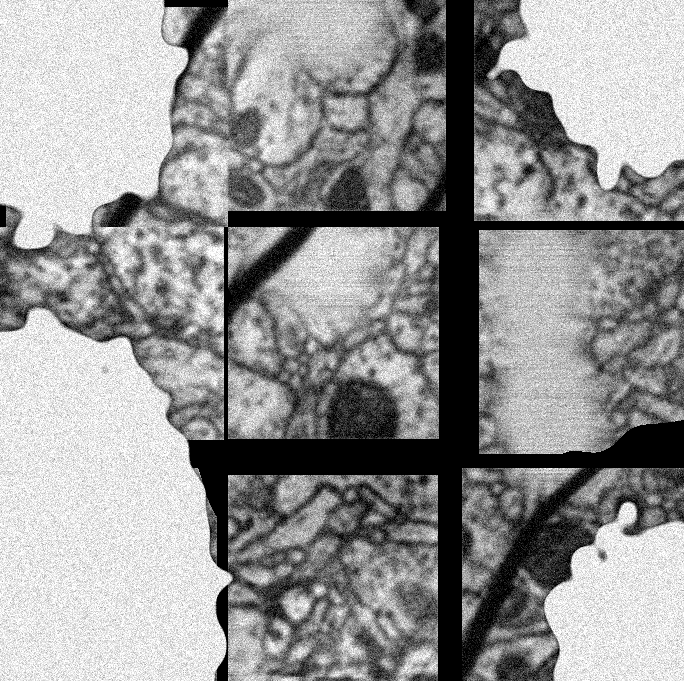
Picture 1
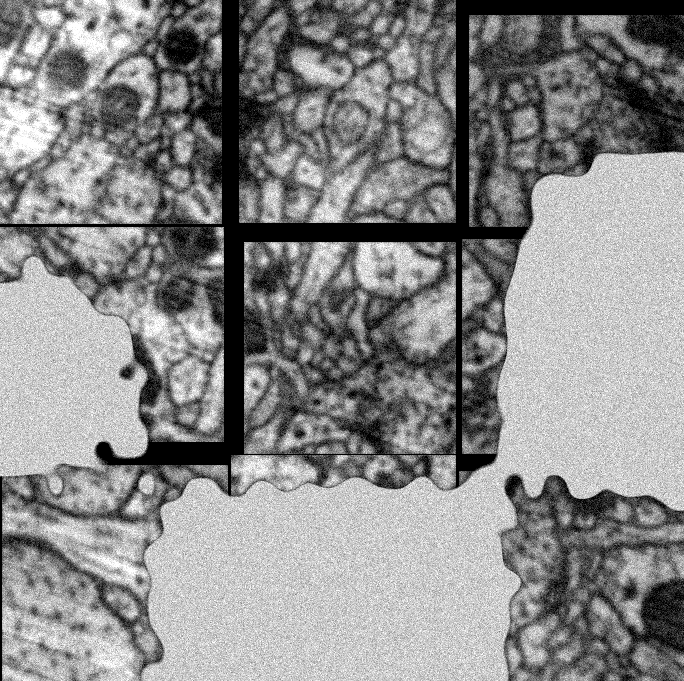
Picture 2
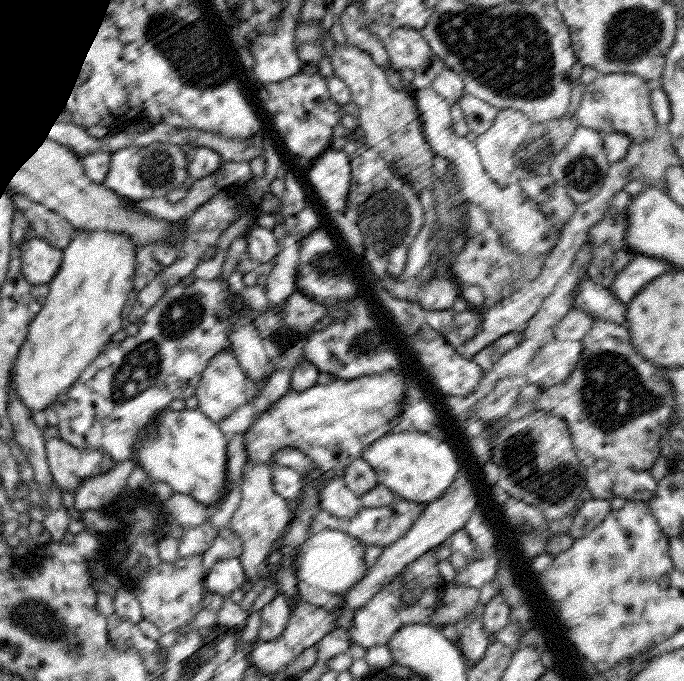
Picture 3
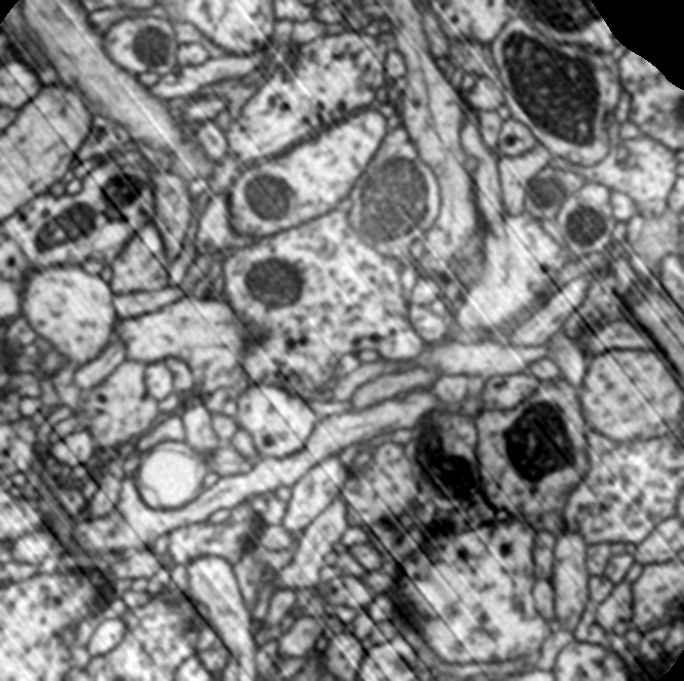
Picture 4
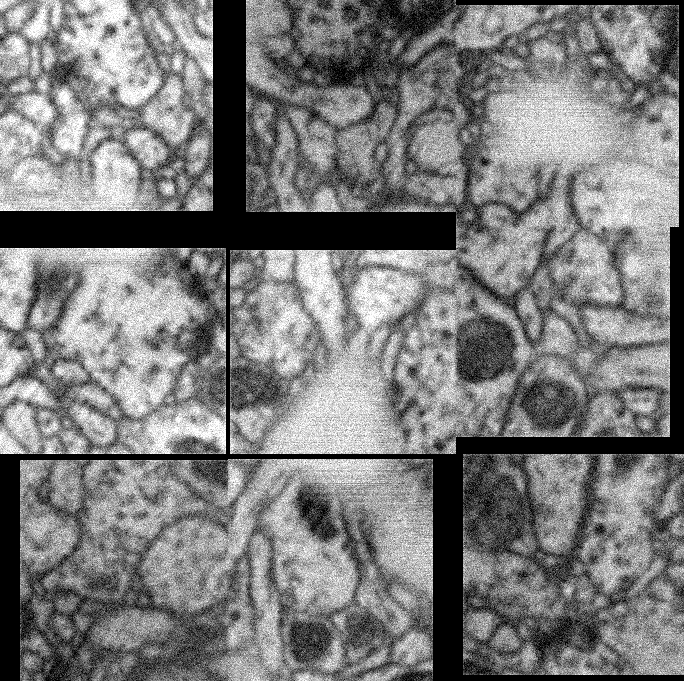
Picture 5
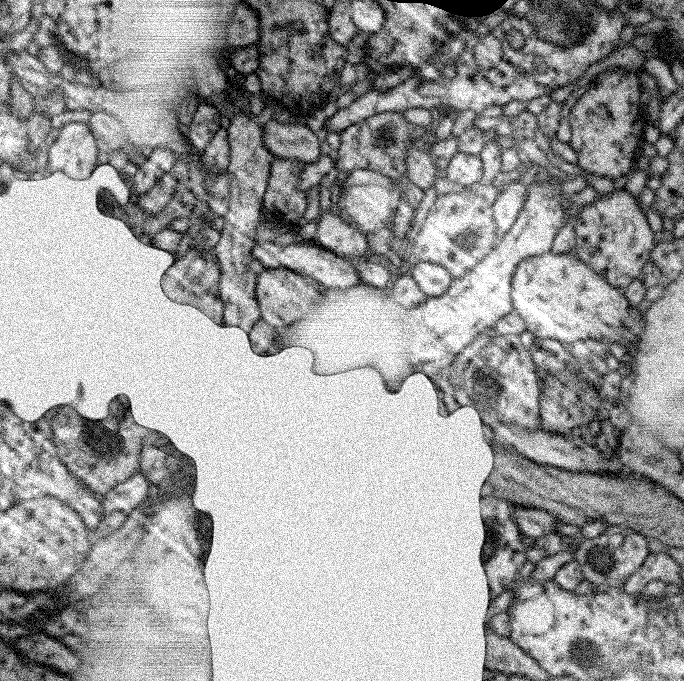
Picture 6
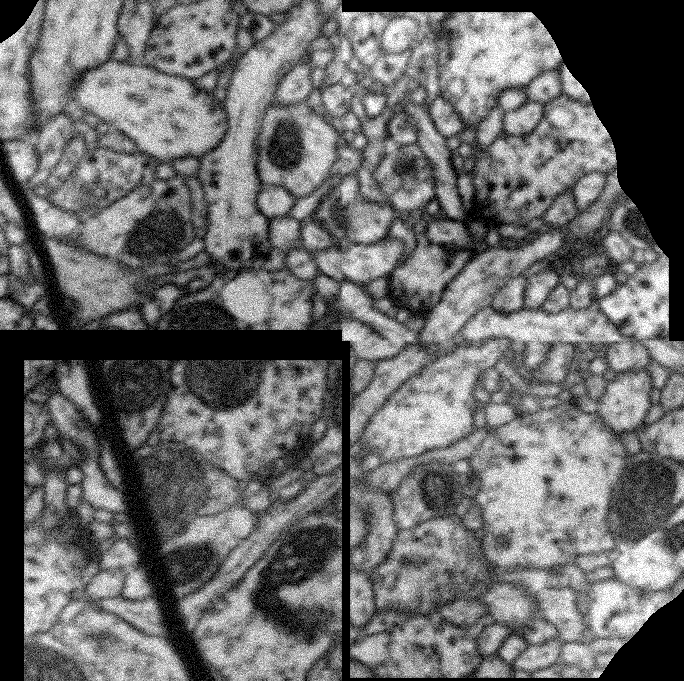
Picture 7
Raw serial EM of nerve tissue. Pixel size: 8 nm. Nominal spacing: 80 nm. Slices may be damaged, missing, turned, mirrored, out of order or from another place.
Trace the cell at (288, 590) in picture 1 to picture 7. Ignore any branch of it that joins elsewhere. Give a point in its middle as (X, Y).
(341, 102)

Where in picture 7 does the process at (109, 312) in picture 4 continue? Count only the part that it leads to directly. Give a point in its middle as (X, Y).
(169, 119)

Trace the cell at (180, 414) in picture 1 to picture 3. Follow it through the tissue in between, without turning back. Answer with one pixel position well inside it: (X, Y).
(51, 227)

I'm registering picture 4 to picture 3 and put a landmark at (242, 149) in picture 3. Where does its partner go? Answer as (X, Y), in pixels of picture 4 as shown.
(229, 57)

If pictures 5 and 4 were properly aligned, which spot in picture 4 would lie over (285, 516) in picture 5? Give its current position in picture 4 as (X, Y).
(507, 324)

